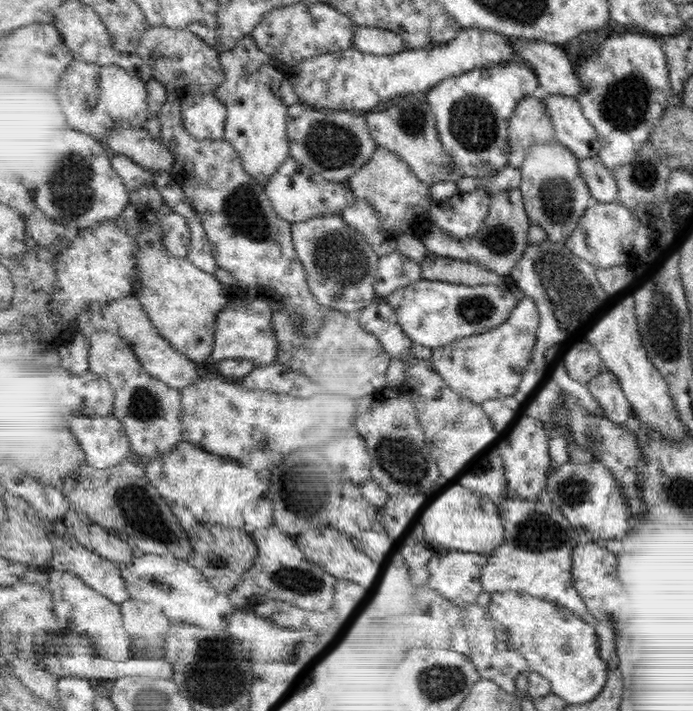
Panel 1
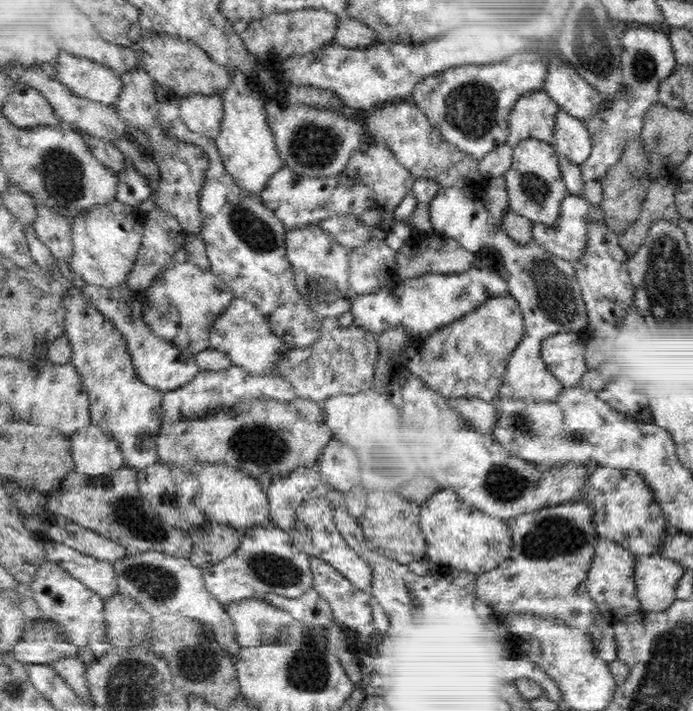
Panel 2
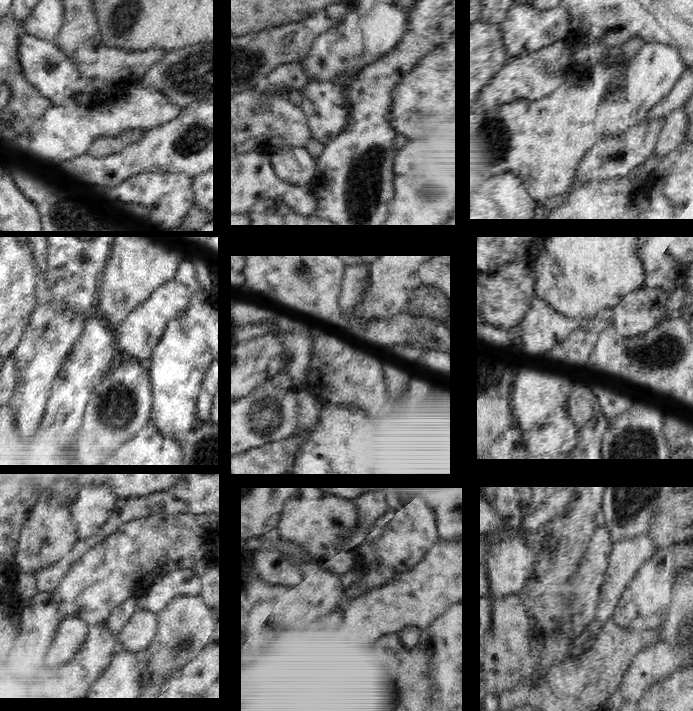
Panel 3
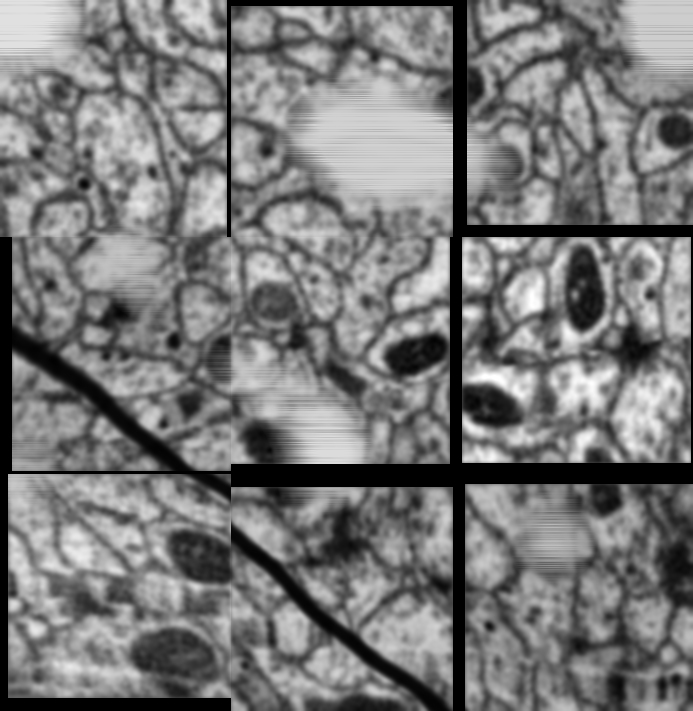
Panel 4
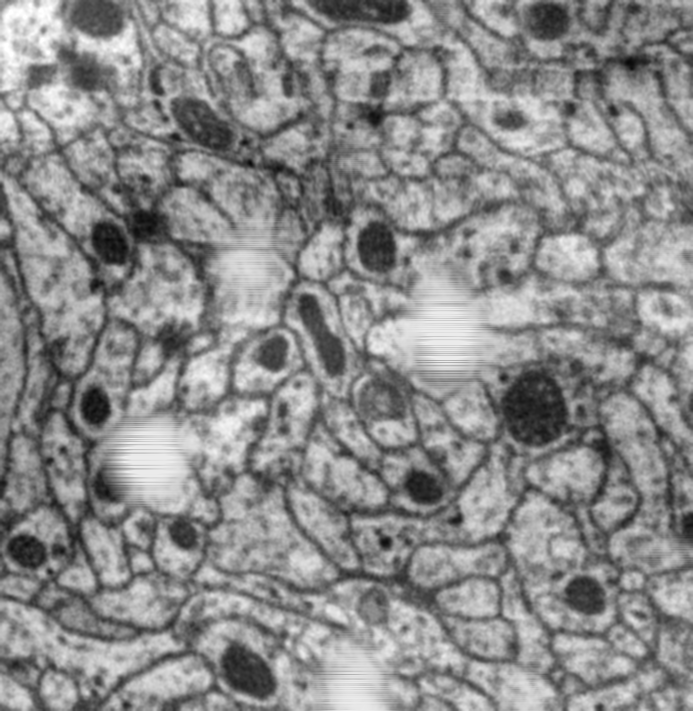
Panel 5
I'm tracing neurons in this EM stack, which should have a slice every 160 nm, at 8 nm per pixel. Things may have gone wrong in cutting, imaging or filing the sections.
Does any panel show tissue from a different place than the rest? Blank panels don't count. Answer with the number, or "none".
none

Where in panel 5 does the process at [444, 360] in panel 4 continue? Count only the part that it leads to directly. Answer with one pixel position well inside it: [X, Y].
[258, 366]

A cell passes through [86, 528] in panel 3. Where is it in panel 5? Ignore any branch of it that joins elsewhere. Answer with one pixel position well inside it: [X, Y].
[476, 597]

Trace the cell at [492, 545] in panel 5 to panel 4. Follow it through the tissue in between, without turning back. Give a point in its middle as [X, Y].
[249, 156]

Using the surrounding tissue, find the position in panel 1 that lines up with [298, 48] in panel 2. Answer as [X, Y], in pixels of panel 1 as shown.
[298, 46]

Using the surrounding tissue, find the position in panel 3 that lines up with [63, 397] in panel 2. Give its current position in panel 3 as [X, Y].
[449, 616]

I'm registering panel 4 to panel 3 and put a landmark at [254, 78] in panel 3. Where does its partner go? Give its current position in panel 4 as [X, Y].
[624, 303]

